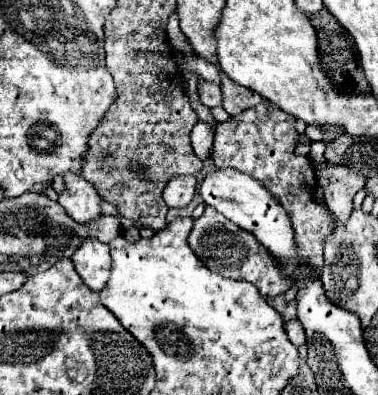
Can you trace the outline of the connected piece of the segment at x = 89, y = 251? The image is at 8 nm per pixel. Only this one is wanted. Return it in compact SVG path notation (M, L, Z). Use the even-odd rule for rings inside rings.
M85 239L83 245L79 245L79 249L73 253L71 261L75 263L75 269L81 275L81 279L93 291L101 291L105 287L111 269L109 245L97 239Z

